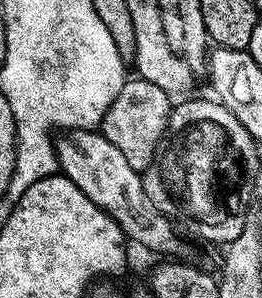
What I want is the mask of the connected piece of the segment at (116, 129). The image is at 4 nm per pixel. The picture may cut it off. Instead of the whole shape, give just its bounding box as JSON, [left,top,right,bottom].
[101,77,173,172]

